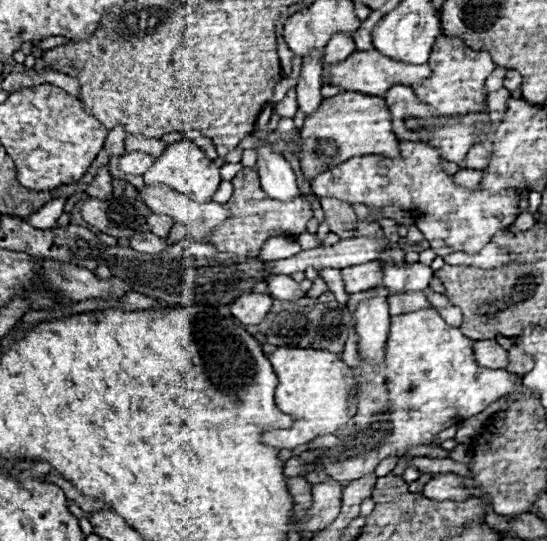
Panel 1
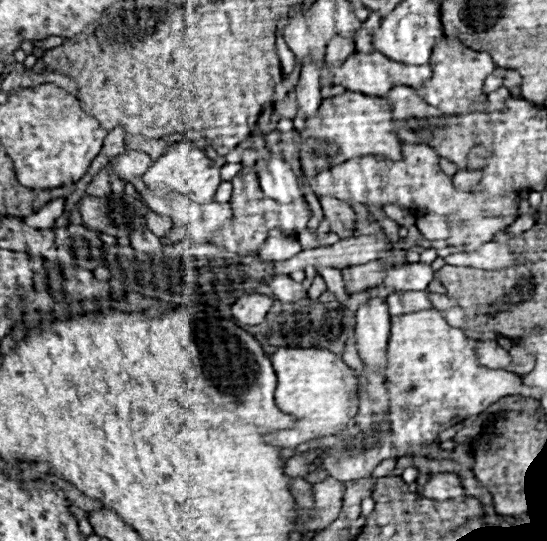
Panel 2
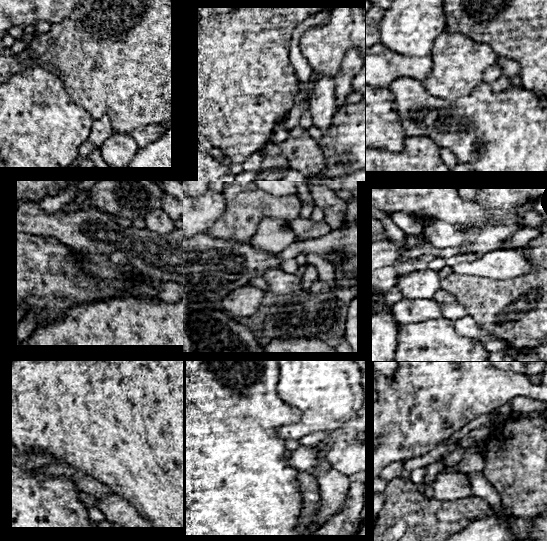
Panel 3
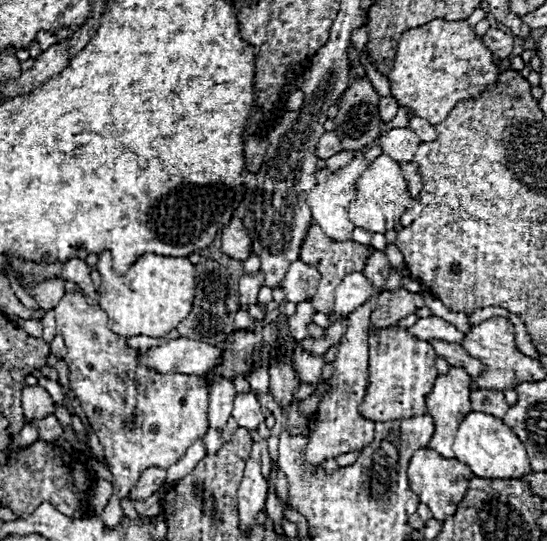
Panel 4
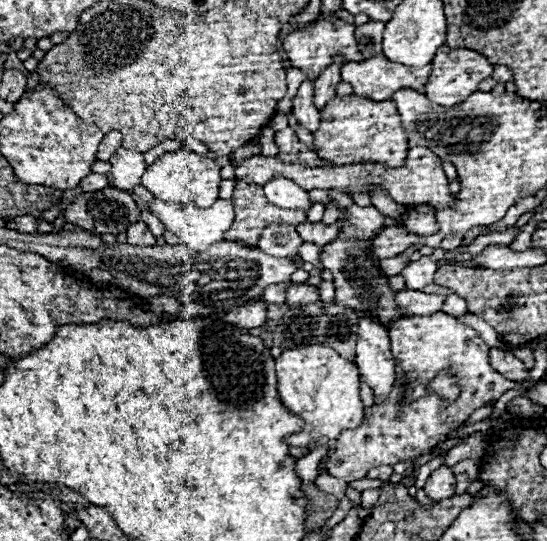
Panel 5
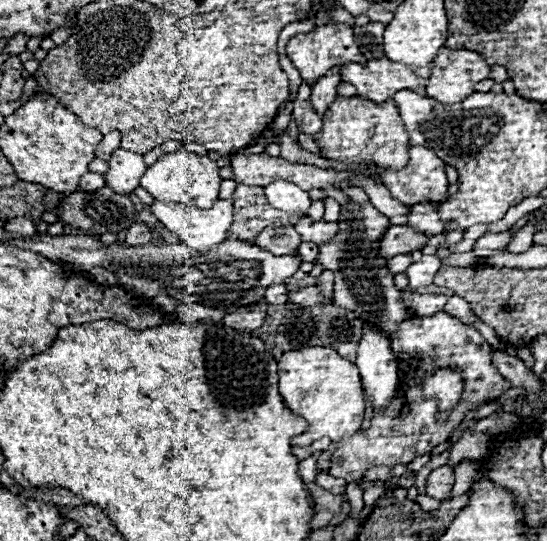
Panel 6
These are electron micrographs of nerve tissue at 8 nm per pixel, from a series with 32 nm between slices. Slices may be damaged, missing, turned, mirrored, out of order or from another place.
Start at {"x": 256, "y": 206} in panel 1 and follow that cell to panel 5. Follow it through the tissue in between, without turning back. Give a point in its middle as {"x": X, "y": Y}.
{"x": 253, "y": 212}

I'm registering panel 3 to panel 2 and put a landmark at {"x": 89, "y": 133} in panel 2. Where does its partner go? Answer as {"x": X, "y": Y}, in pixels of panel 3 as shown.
{"x": 77, "y": 119}

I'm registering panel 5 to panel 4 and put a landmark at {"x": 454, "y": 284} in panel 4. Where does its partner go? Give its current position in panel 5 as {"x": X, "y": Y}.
{"x": 258, "y": 90}

